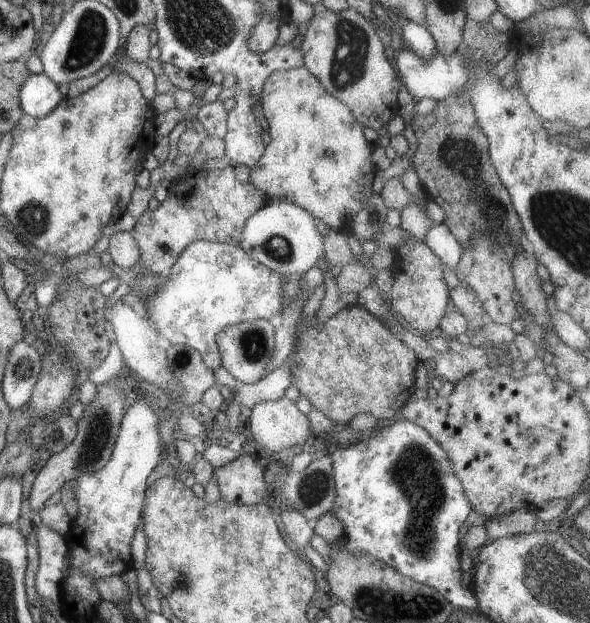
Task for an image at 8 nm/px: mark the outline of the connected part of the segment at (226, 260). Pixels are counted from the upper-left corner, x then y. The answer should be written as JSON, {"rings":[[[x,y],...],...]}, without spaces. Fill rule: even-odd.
{"rings":[[[192,241],[182,249],[164,278],[165,280],[155,289],[155,292],[138,305],[139,309],[165,345],[188,345],[200,353],[200,358],[209,371],[221,364],[214,338],[221,328],[248,319],[263,318],[274,322],[278,320],[278,314],[282,309],[281,284],[285,278],[254,262],[253,258],[239,246],[234,247],[216,241]]]}

